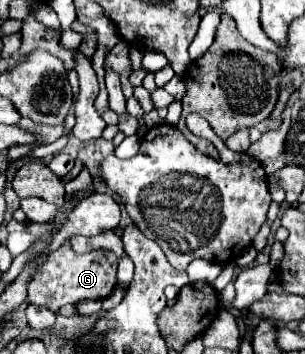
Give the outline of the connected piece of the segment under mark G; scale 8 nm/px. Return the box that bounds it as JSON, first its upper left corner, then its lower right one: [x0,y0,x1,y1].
[28,239,118,311]

